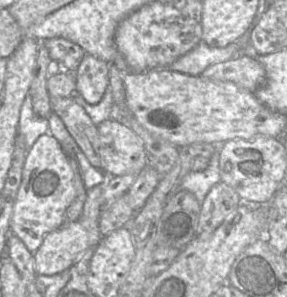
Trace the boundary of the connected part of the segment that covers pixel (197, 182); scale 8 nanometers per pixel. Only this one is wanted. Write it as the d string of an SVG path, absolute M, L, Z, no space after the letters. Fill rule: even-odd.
M221 145L217 146L217 151L208 159L208 166L203 171L190 171L182 180L179 189L191 192L201 204L210 189L218 182L221 181L220 168L219 168L219 150Z

